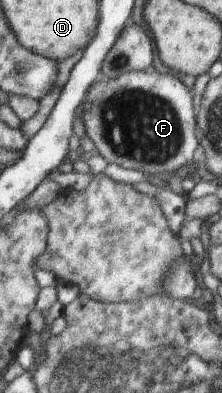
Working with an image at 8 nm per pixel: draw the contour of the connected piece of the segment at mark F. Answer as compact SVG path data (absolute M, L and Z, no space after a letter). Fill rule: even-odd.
M146 70L129 72L117 78L101 77L87 92L82 102L81 114L86 135L93 140L99 154L108 163L115 163L123 168L147 172L149 175L171 174L173 170L189 164L199 146L197 126L193 114L193 98L182 78L172 72Z

